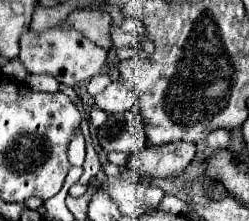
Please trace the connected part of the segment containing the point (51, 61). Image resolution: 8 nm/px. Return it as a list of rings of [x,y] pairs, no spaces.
[[[62,25],[54,27],[52,31],[40,37],[26,31],[20,39],[20,55],[18,55],[18,59],[22,61],[28,73],[46,73],[70,87],[86,83],[94,75],[98,75],[102,67],[106,65],[106,57],[108,57],[106,49],[94,45],[92,41],[88,41],[84,35],[80,35],[74,29],[62,29]]]

